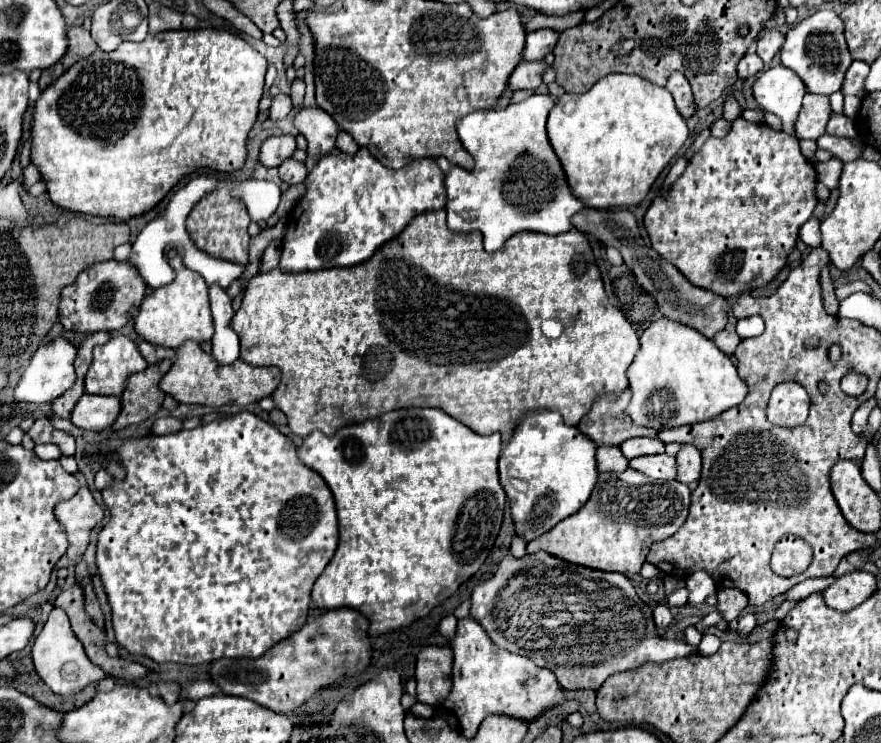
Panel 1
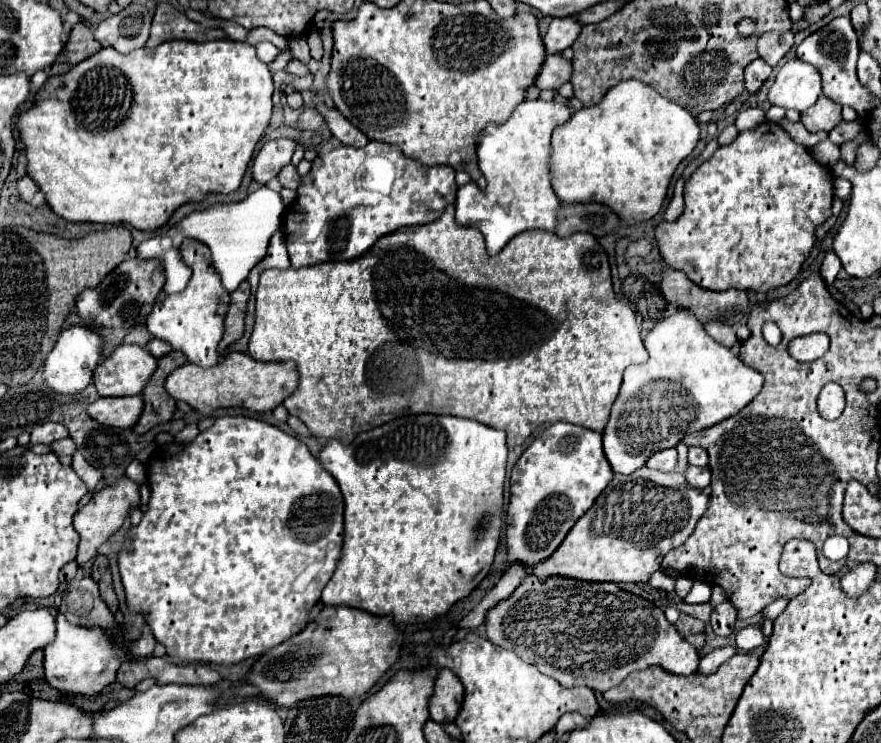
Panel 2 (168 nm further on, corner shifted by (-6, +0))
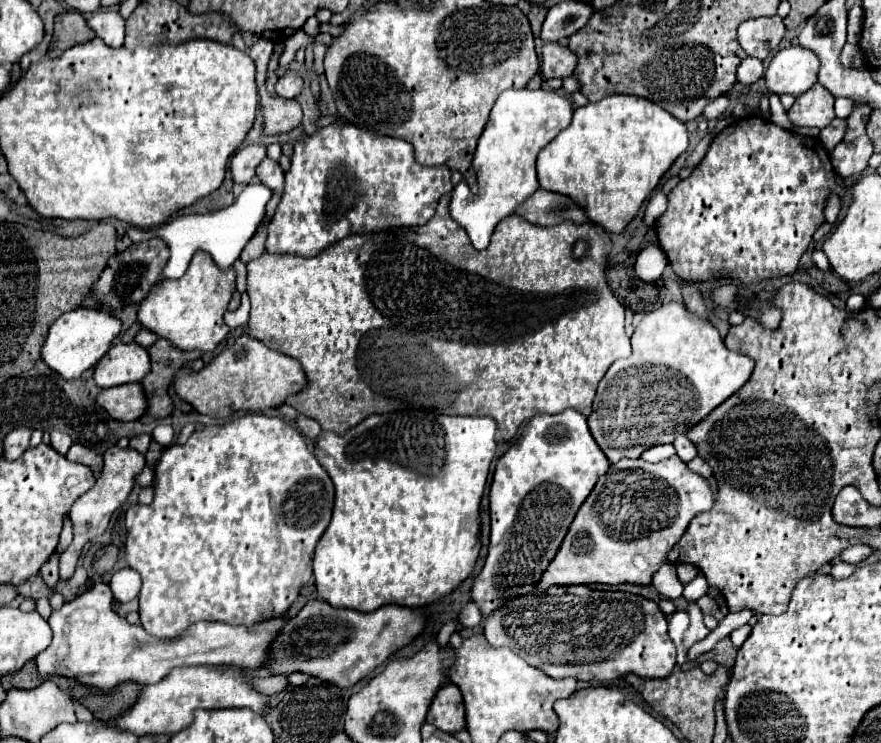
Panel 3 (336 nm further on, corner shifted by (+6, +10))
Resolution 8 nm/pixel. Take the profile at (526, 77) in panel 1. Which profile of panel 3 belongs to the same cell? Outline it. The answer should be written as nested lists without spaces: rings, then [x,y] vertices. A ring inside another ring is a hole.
[[[545,43],[541,51],[541,77],[569,77],[577,65],[577,57],[559,43]]]

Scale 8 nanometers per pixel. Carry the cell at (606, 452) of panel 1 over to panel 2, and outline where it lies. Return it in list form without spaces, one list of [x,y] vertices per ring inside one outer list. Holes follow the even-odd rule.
[[[677,311],[671,317],[661,319],[647,333],[643,343],[649,359],[643,365],[625,369],[621,391],[611,407],[611,417],[603,431],[605,455],[613,471],[623,475],[631,475],[643,467],[655,451],[677,447],[677,443],[689,433],[713,427],[715,423],[721,423],[723,419],[739,413],[763,387],[763,375],[735,357],[731,349],[711,339],[693,313]]]

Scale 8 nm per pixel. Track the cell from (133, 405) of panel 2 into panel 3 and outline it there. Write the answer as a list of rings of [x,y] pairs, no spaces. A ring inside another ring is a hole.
[[[139,383],[103,389],[97,395],[97,405],[101,405],[117,421],[135,421],[145,413],[143,389]]]

